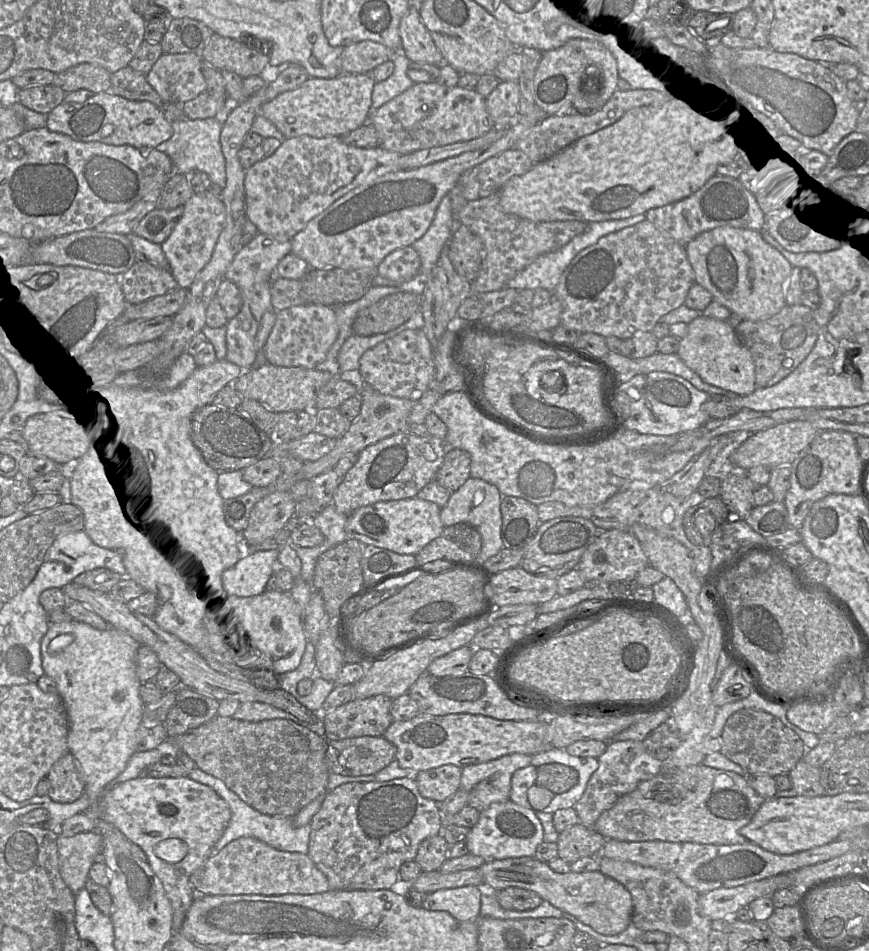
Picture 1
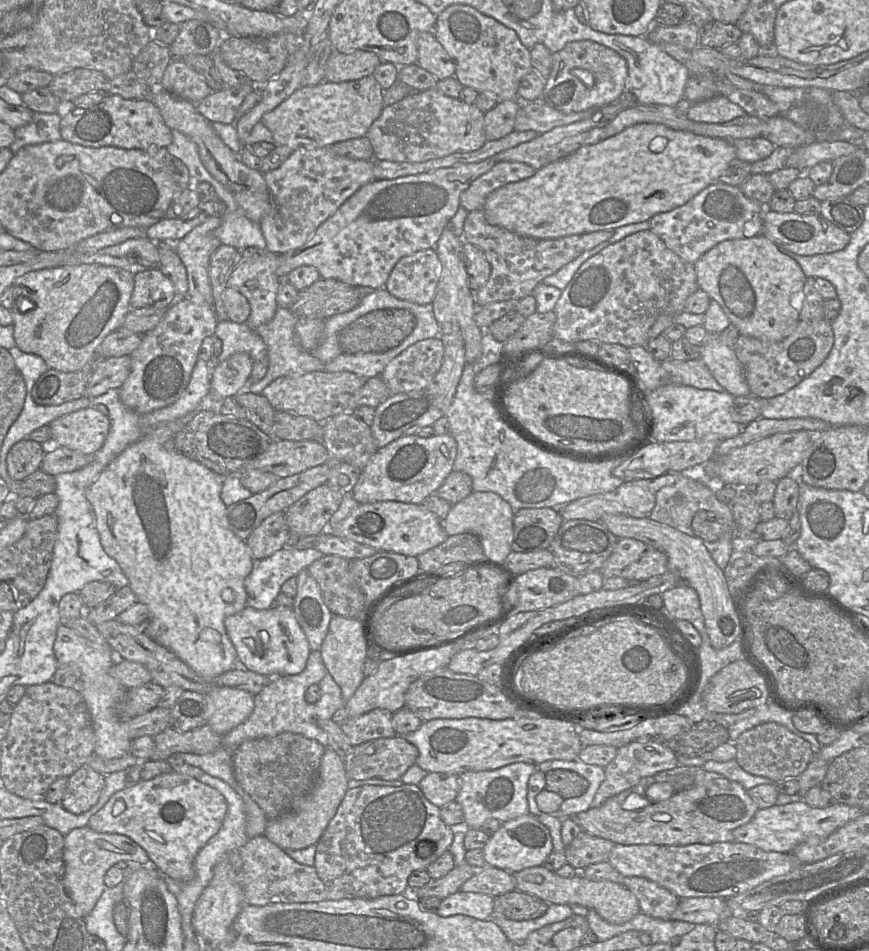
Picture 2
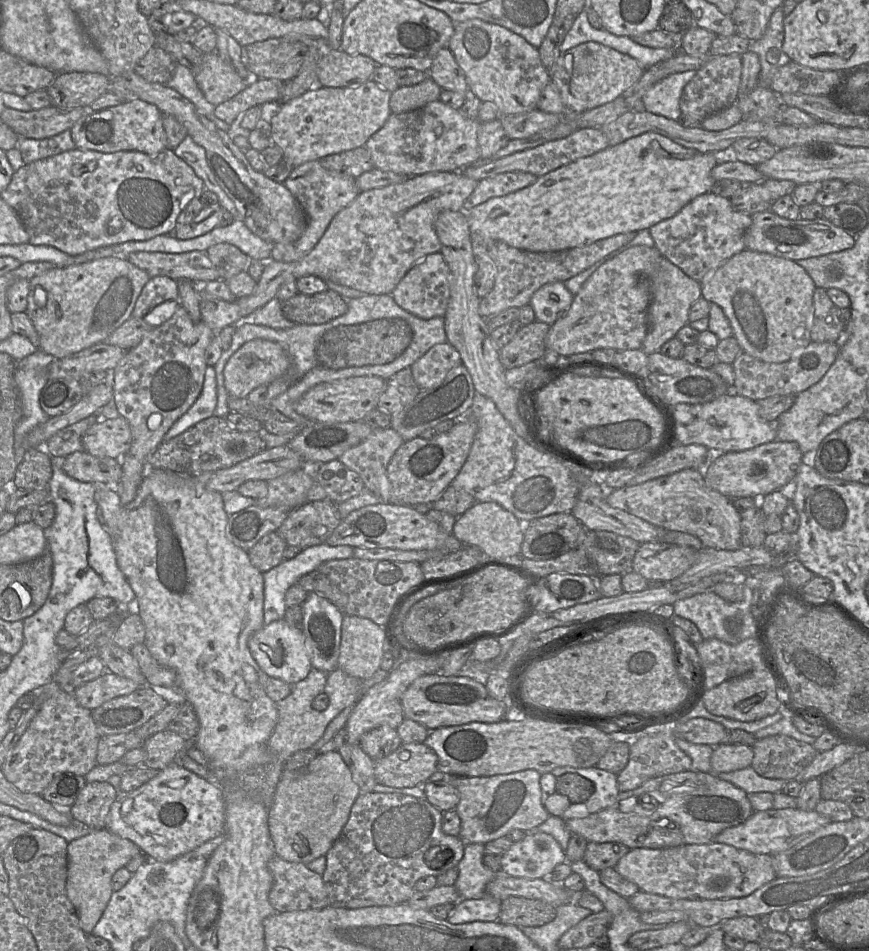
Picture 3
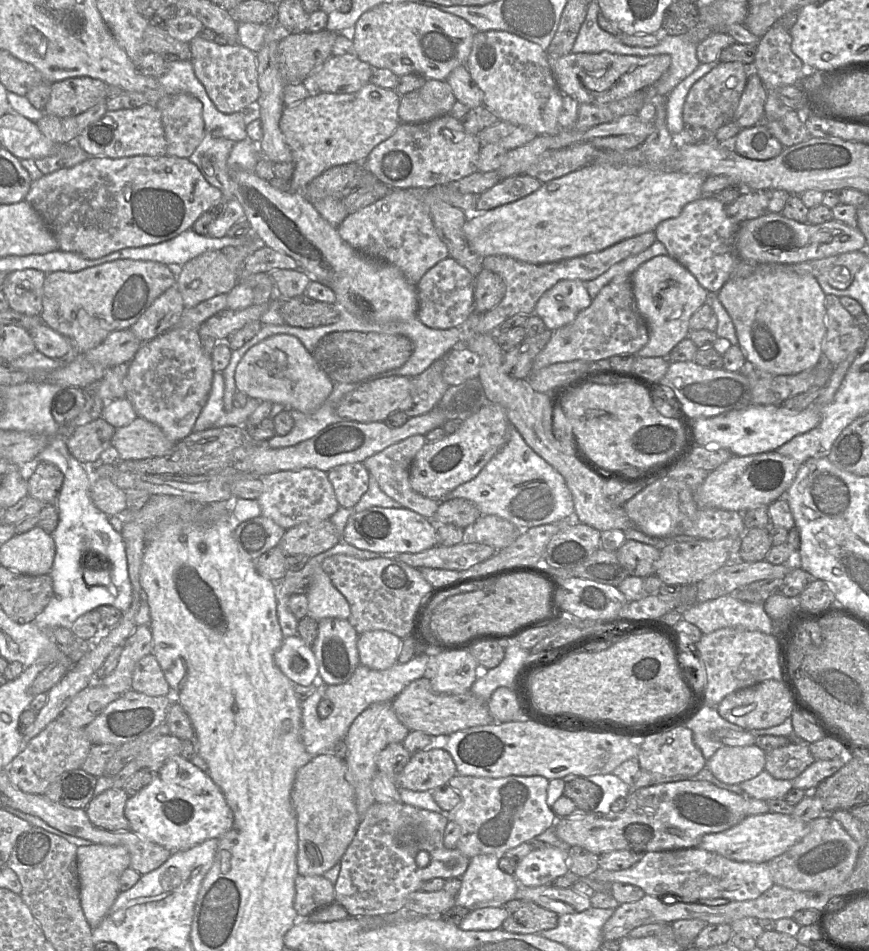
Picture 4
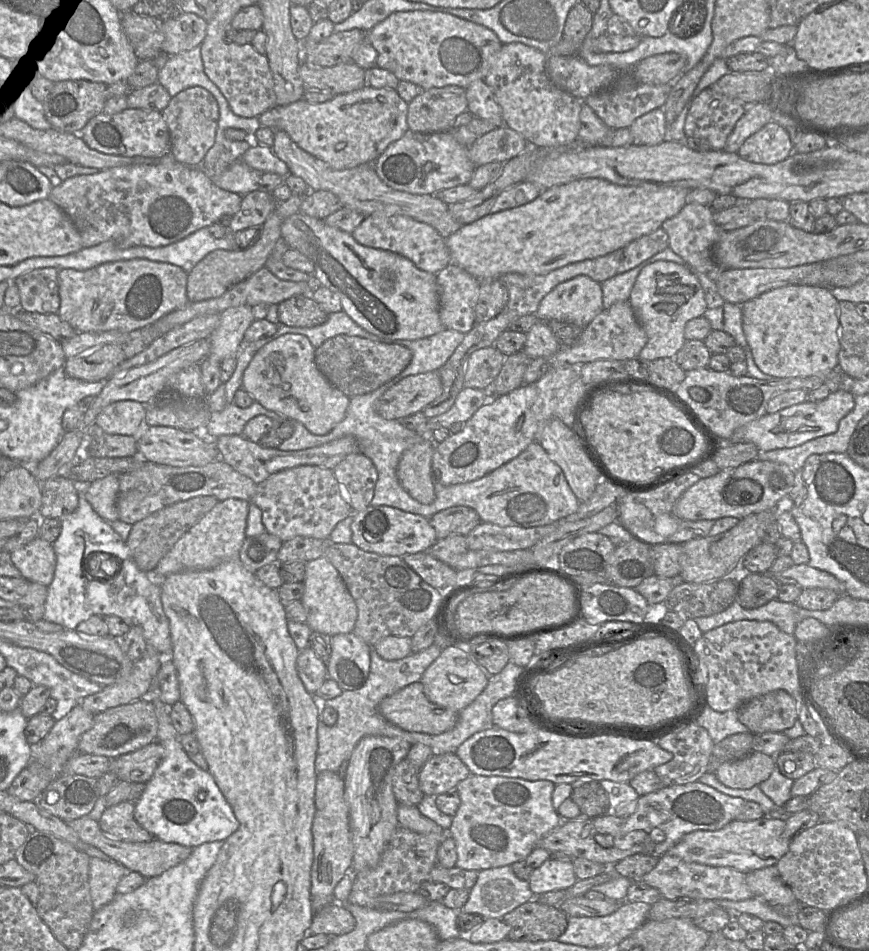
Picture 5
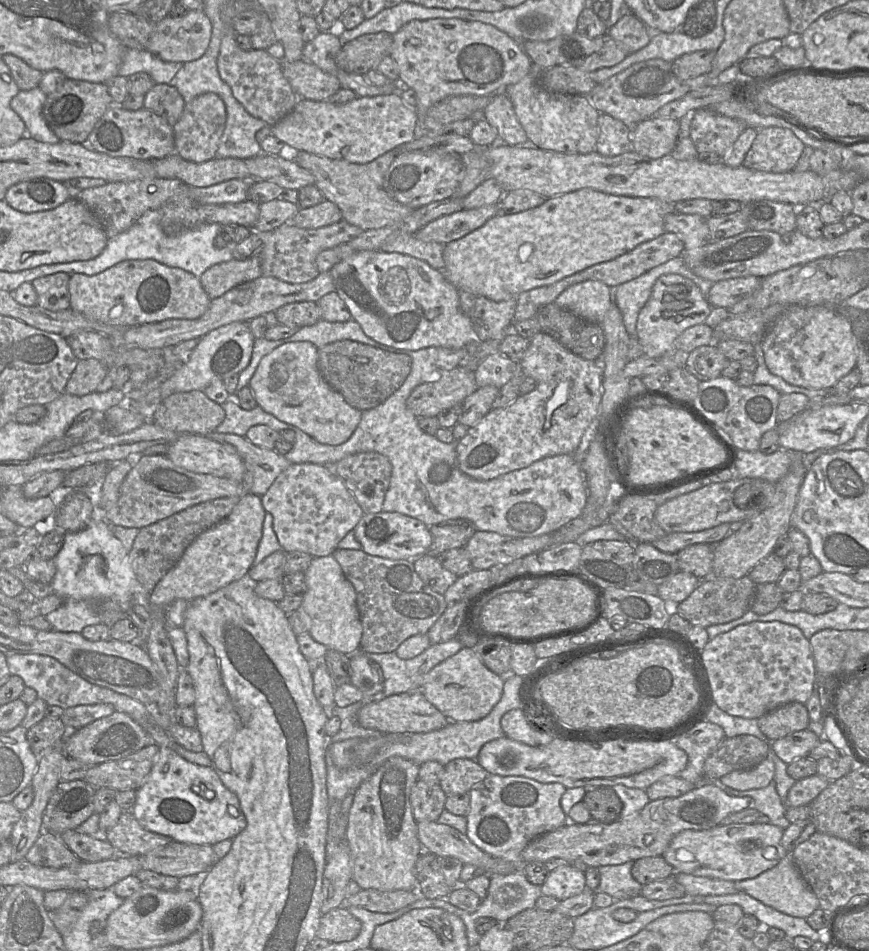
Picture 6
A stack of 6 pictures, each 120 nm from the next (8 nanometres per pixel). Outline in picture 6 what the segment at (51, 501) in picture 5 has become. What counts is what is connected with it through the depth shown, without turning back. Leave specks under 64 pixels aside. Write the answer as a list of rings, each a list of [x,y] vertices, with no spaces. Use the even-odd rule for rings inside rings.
[[[81,490],[70,491],[57,508],[55,517],[57,526],[65,532],[86,529],[95,518],[91,494]]]

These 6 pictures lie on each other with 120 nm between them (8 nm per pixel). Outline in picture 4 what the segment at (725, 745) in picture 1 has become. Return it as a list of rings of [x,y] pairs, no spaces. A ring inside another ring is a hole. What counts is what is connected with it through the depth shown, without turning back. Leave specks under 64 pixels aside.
[[[790,742],[765,753],[764,770],[780,780],[793,780],[815,761],[807,744]]]

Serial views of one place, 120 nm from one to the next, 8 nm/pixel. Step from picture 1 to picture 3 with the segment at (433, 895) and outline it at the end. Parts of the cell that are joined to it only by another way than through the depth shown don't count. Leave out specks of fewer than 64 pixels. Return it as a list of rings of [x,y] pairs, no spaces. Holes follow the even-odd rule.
[[[485,896],[480,899],[461,899],[446,919],[453,924],[474,921],[496,922],[500,914],[500,901]]]

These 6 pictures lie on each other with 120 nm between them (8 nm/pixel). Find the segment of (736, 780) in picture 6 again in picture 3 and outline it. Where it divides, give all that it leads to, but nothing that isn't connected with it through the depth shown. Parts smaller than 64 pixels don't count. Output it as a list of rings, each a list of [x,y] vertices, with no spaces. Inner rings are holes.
[[[721,743],[714,746],[710,763],[716,772],[732,772],[751,766],[753,755],[752,746]]]

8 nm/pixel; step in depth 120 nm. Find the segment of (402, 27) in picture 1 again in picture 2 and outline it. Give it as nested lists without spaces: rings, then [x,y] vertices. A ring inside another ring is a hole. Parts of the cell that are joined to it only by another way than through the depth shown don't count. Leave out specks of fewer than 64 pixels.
[[[421,32],[417,40],[416,64],[438,80],[453,77],[455,64],[431,32]]]

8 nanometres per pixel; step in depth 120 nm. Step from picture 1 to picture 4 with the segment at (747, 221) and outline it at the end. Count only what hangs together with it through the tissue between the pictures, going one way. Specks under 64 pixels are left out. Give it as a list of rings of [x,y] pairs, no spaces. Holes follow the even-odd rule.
[[[702,195],[685,205],[677,217],[660,222],[654,230],[668,255],[687,268],[704,289],[714,293],[731,278],[739,261],[735,252],[738,224],[727,215],[725,206],[711,195]]]

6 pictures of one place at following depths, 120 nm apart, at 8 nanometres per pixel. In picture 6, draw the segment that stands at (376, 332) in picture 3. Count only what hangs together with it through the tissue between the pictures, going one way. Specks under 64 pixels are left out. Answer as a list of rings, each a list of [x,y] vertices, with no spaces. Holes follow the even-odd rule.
[[[339,340],[318,348],[317,359],[324,380],[361,412],[385,402],[402,386],[412,366],[412,359],[406,354],[384,351],[352,340]]]

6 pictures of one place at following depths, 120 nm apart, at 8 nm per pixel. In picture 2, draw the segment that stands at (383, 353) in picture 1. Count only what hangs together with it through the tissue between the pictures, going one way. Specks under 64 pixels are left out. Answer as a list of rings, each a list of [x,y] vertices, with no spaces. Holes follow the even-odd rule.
[[[439,337],[424,339],[392,359],[380,376],[392,394],[422,390],[440,369],[443,355]]]

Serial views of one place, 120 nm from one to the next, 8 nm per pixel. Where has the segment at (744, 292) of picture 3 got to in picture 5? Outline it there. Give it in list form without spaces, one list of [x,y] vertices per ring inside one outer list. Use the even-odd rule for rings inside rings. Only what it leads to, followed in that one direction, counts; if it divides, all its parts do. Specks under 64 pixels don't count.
[[[788,285],[764,292],[740,306],[744,334],[763,373],[775,378],[809,377],[838,368],[839,307],[830,288]]]

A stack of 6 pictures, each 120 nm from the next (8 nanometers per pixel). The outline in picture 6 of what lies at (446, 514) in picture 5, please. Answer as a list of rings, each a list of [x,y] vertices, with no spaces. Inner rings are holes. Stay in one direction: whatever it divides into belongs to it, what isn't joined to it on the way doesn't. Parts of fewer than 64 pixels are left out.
[[[465,519],[449,520],[429,529],[433,536],[429,553],[436,557],[449,549],[465,547],[476,532],[473,523]]]

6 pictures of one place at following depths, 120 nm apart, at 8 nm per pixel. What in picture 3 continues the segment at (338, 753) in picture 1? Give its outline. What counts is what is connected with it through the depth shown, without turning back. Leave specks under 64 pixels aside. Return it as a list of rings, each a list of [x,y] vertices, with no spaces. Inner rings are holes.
[[[402,743],[394,752],[374,760],[377,783],[396,788],[423,785],[436,771],[438,756],[424,743]]]

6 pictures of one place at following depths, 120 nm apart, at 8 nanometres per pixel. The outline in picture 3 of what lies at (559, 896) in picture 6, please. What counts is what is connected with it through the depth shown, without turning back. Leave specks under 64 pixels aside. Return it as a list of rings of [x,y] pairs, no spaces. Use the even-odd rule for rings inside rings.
[[[537,827],[501,854],[501,871],[515,877],[548,879],[555,866],[566,861],[559,842]]]

